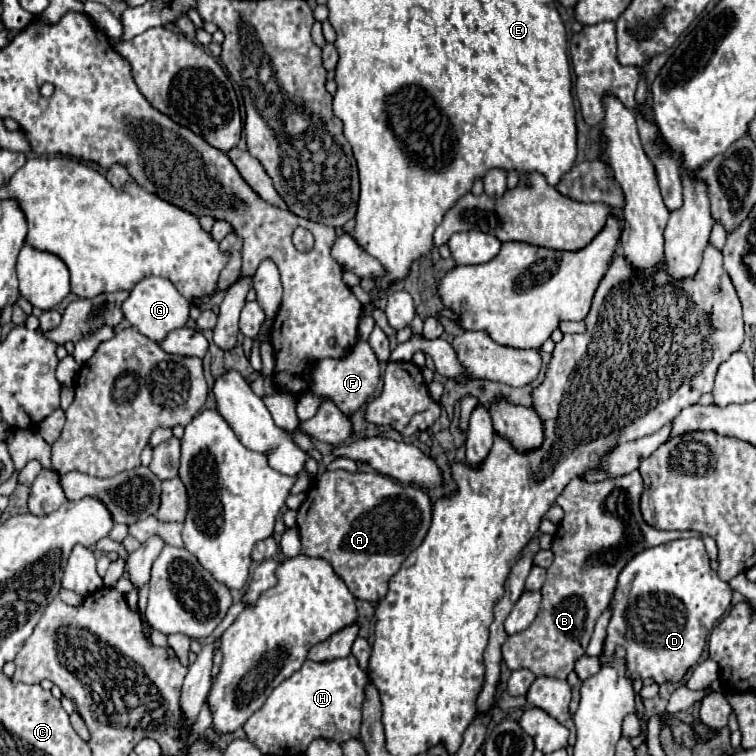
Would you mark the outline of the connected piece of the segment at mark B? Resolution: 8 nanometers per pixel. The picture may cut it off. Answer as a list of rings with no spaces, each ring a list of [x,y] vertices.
[[[633,471],[601,483],[585,483],[575,477],[557,497],[555,503],[563,507],[565,517],[553,535],[553,563],[541,589],[543,601],[539,611],[543,613],[537,615],[537,621],[529,629],[507,637],[503,643],[503,661],[511,671],[525,667],[535,675],[567,679],[575,661],[589,645],[597,617],[611,603],[623,565],[643,549],[697,536],[694,531],[657,531],[649,527],[639,511],[641,493],[643,479]]]

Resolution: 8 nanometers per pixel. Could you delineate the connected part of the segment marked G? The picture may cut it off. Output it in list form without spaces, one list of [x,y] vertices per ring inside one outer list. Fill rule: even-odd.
[[[147,277],[141,283],[137,283],[135,289],[129,293],[129,299],[123,303],[123,315],[147,339],[161,343],[163,337],[171,333],[171,329],[185,327],[189,319],[189,301],[175,289],[171,281],[161,277]]]

